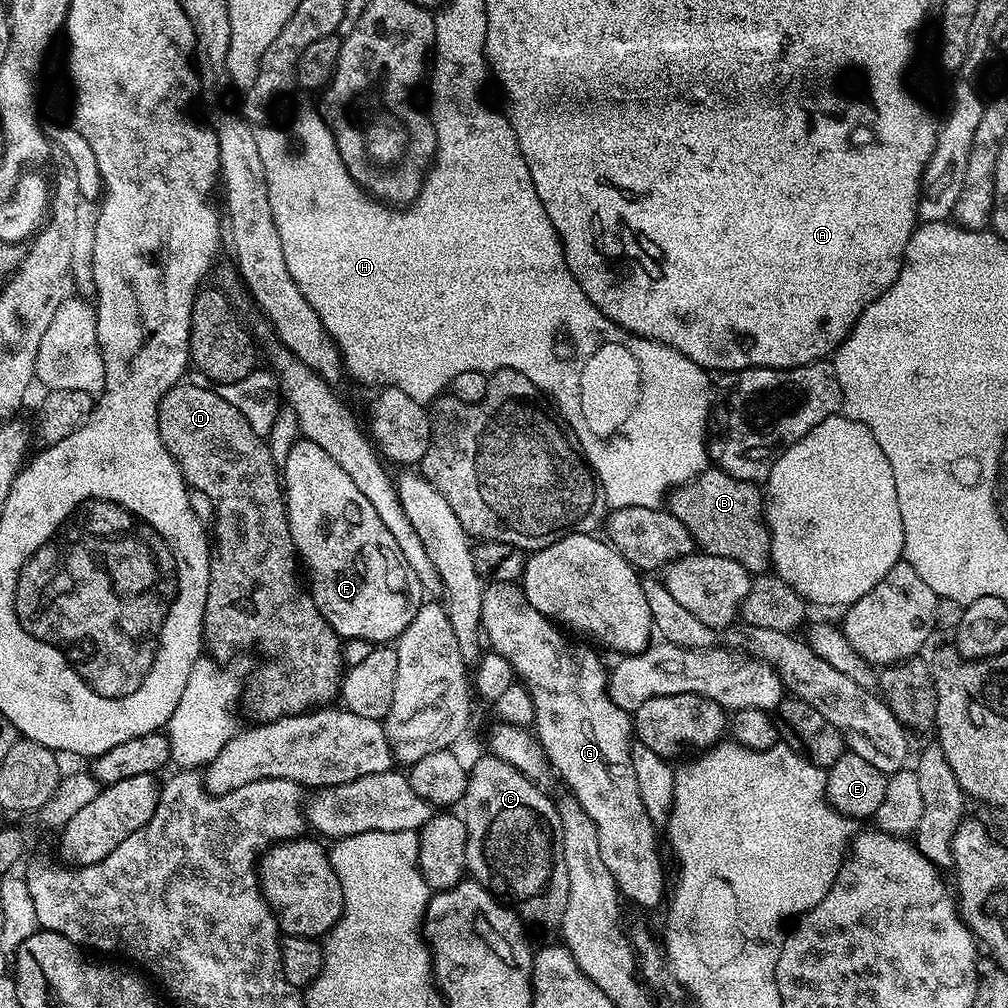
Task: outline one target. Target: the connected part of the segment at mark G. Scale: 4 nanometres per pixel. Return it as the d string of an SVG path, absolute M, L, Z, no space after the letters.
M495 581L489 583L484 589L484 598L482 604L482 632L490 643L491 651L502 654L508 659L512 666L512 671L529 689L531 689L532 701L536 706L536 719L534 721L534 732L538 737L545 756L553 769L560 771L561 776L568 782L571 795L575 796L580 805L586 810L586 814L590 814L590 818L594 822L594 826L598 830L598 846L602 850L602 862L606 862L606 870L610 870L610 874L614 878L616 887L620 889L625 897L628 896L634 900L642 908L656 908L660 904L660 899L664 896L664 872L660 869L660 848L656 845L657 825L652 823L652 819L648 816L646 806L642 802L642 798L638 794L638 778L634 774L634 762L632 761L632 749L634 747L634 720L625 708L620 708L610 698L608 693L608 677L609 669L604 669L604 664L600 661L600 656L592 648L587 648L584 644L571 644L565 633L553 621L549 620L543 612L534 607L528 600L523 587L519 583L510 581Z

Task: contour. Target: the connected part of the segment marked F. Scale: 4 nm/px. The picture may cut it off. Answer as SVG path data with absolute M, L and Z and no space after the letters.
M298 438L290 446L282 462L282 483L296 554L306 569L306 580L314 602L328 625L345 641L373 640L371 643L376 646L395 641L406 626L414 622L414 614L418 614L426 602L426 593L422 582L418 582L418 574L414 574L414 566L410 566L406 554L398 550L398 542L394 542L394 534L386 530L386 522L382 522L378 510L374 510L366 494L354 486L350 474L346 474L346 470L342 470L326 450L322 450L322 446L307 438Z

